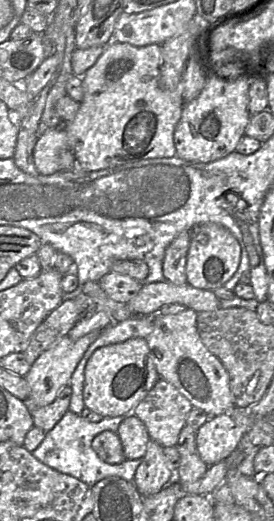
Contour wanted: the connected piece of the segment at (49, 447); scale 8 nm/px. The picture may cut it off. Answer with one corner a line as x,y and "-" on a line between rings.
68,410
63,418
46,433
41,444
31,453
48,467
75,477
90,487
98,481
112,476
133,482
142,459
126,459
119,464
109,464
103,461
92,448
92,441
98,434
106,430
117,432
119,425
126,417
127,415
104,417
99,422
90,422
80,414

